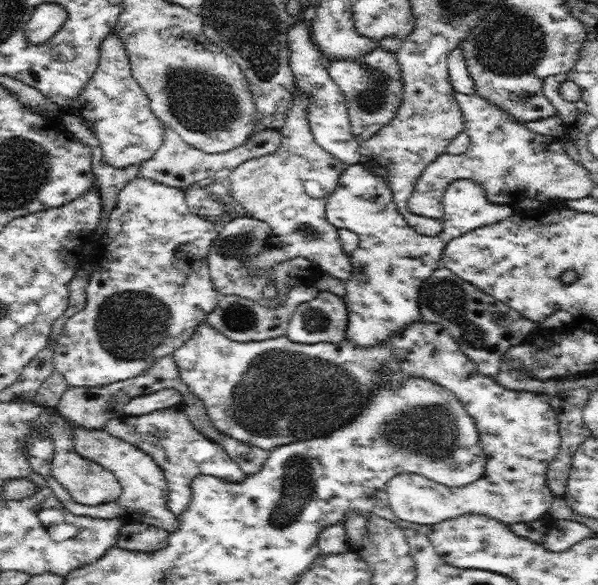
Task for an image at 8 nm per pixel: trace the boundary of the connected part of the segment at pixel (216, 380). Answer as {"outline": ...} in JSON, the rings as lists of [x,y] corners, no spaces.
{"outline":[[[204,321],[196,327],[196,333],[192,333],[192,337],[172,353],[172,359],[178,367],[180,379],[186,383],[190,393],[194,393],[204,403],[210,423],[220,433],[238,439],[238,443],[244,441],[264,451],[272,451],[280,445],[290,445],[296,441],[330,435],[332,431],[336,431],[336,427],[348,425],[348,421],[352,421],[366,407],[376,389],[398,389],[398,385],[408,377],[434,381],[442,385],[442,389],[454,393],[454,397],[458,397],[458,401],[466,407],[466,413],[474,419],[480,447],[486,455],[486,471],[482,479],[476,479],[474,483],[460,489],[448,491],[446,485],[422,483],[422,493],[386,493],[390,511],[398,519],[410,523],[410,527],[432,527],[442,521],[456,519],[464,513],[492,517],[504,525],[530,523],[542,517],[554,499],[554,493],[546,485],[546,471],[548,463],[556,457],[560,449],[560,433],[558,417],[552,411],[548,397],[528,391],[506,389],[494,377],[482,375],[476,363],[460,351],[458,343],[438,323],[416,321],[406,329],[392,333],[392,337],[374,347],[358,347],[350,339],[342,339],[340,343],[320,341],[312,345],[298,345],[286,335],[268,341],[242,343],[228,339]]]}

